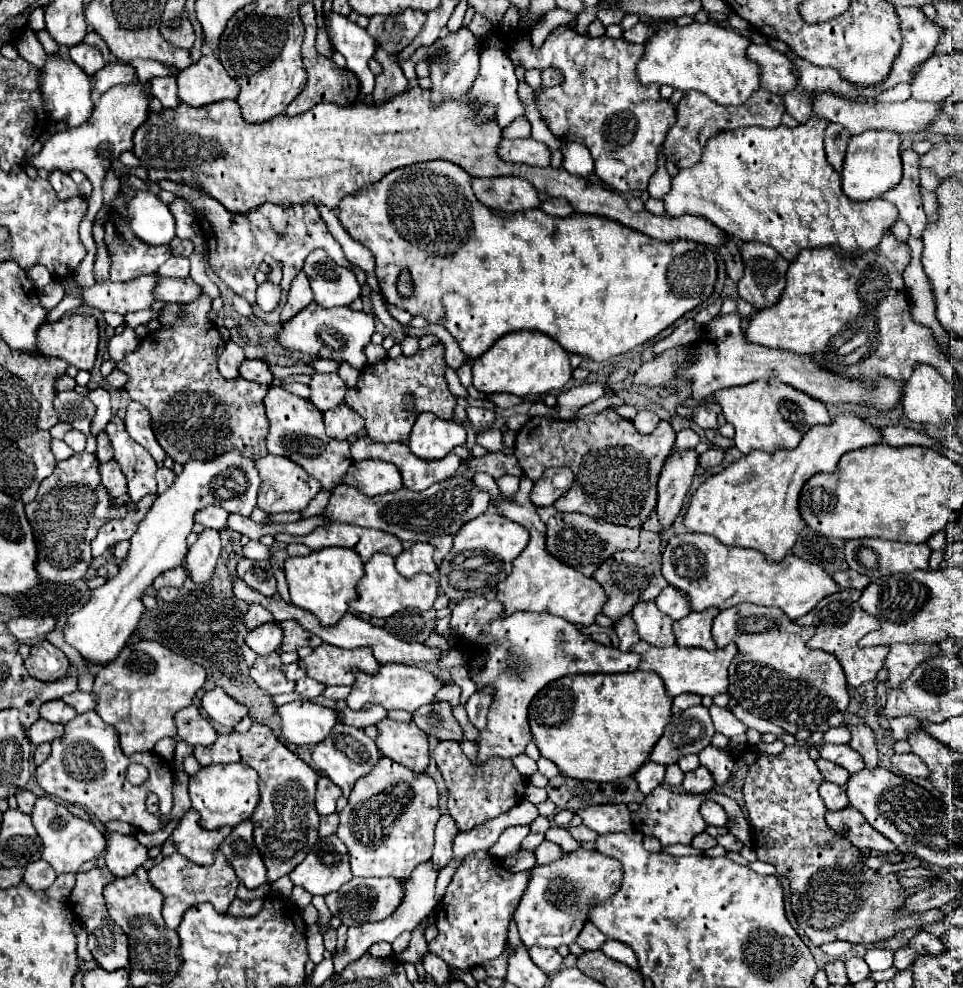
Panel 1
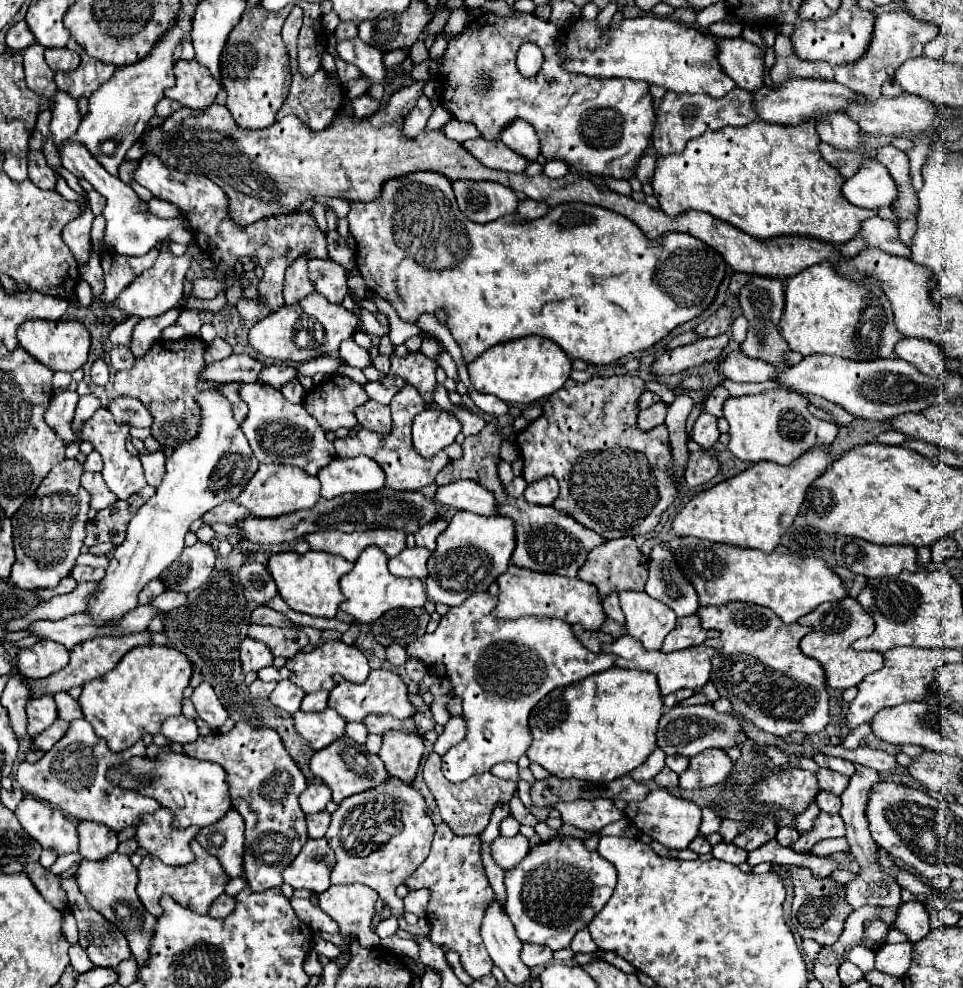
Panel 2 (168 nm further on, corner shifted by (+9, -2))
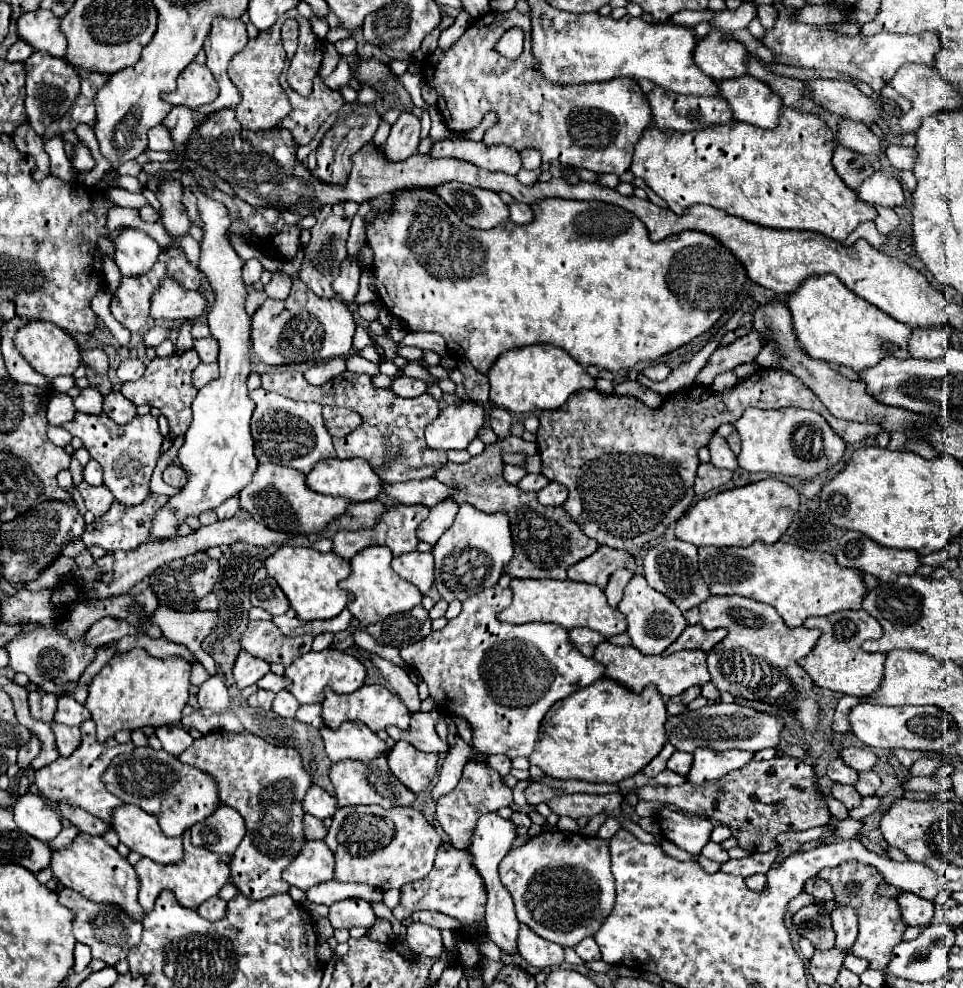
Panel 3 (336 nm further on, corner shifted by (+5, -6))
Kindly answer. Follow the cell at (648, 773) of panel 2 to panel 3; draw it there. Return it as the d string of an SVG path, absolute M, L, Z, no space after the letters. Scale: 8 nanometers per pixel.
M667 742L667 744L663 746L663 750L661 750L661 752L659 752L659 754L657 754L657 756L655 756L655 758L653 758L645 768L643 768L643 774L645 774L645 776L649 776L649 778L657 776L661 770L665 770L667 758L669 758L673 752L675 752L673 744L669 744L669 742Z

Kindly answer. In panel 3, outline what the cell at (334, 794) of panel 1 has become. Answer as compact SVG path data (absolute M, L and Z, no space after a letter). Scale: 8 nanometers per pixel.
M311 786L305 794L305 800L303 800L303 810L319 820L325 820L325 818L331 818L337 810L337 802L331 794L327 794L323 788L319 786Z

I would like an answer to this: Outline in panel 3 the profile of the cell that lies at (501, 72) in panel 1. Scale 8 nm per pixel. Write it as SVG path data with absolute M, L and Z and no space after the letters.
M523 150L521 158L525 170L537 170L541 166L541 154L537 154L537 150Z

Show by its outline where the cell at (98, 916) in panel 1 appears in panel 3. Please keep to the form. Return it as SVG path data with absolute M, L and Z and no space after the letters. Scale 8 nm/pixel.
M65 888L59 894L59 902L73 910L75 922L73 922L73 934L77 942L87 944L91 948L91 956L107 962L109 966L115 966L119 960L127 958L127 952L141 940L141 922L135 922L127 912L123 912L115 904L97 904L87 898L81 898L81 894Z

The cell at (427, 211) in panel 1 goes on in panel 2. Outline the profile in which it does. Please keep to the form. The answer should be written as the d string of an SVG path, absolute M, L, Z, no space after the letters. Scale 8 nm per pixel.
M413 172L407 176L387 180L381 188L379 198L371 200L371 202L351 202L347 220L349 220L349 230L357 242L357 268L361 272L367 288L371 288L381 298L385 298L395 308L399 318L405 322L413 322L421 312L433 314L437 308L447 306L447 310L449 310L447 328L451 330L455 342L461 346L461 352L463 352L463 358L467 364L473 362L477 356L481 356L493 344L515 340L521 336L531 336L531 334L551 338L553 342L557 342L563 348L563 352L569 358L581 358L581 360L597 364L597 366L615 362L631 352L645 350L645 348L653 346L655 342L665 338L675 326L685 324L687 320L699 316L713 302L717 288L725 276L725 260L721 258L721 254L713 252L713 248L709 248L701 240L687 236L687 234L679 234L679 232L667 232L657 240L649 240L625 216L619 216L615 212L609 212L605 208L591 206L591 204L581 204L581 202L561 204L561 206L551 208L549 214L545 214L543 218L537 220L525 220L519 214L511 214L511 216L505 216L493 222L487 222L487 224L471 222L457 208L451 180L443 178L443 174L437 174L437 172Z

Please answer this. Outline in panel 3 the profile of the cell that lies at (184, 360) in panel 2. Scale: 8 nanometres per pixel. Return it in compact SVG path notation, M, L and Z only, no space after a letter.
M187 350L183 354L173 354L167 358L155 358L149 362L145 374L135 382L125 382L121 392L129 398L135 406L147 404L159 410L165 410L165 418L169 420L169 428L175 436L185 434L191 422L191 402L197 396L197 388L191 384L191 372L199 364L199 356L195 350Z

